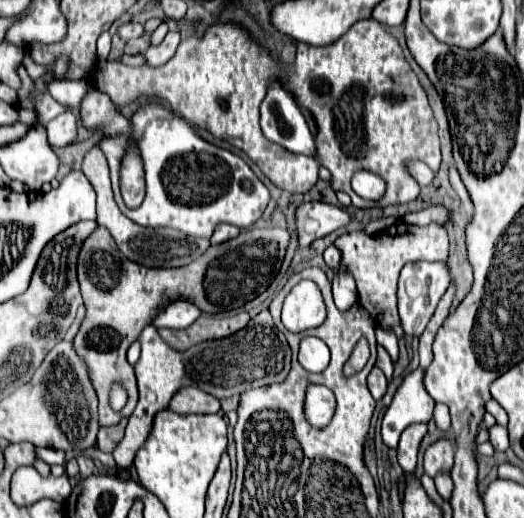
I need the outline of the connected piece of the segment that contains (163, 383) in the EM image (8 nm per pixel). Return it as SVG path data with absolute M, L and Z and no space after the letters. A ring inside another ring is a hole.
M262 310L258 316L254 316L250 324L240 332L228 338L196 344L186 352L178 352L170 348L158 334L156 326L144 328L144 332L140 334L140 344L142 344L142 354L134 366L140 400L130 416L124 440L114 448L114 460L124 470L128 470L128 464L132 464L138 448L142 448L144 440L148 438L148 432L152 432L152 416L156 416L156 412L166 410L170 398L180 388L198 386L216 398L226 398L226 396L242 394L250 388L284 382L290 372L288 342L284 334L274 326L274 320L268 310Z

